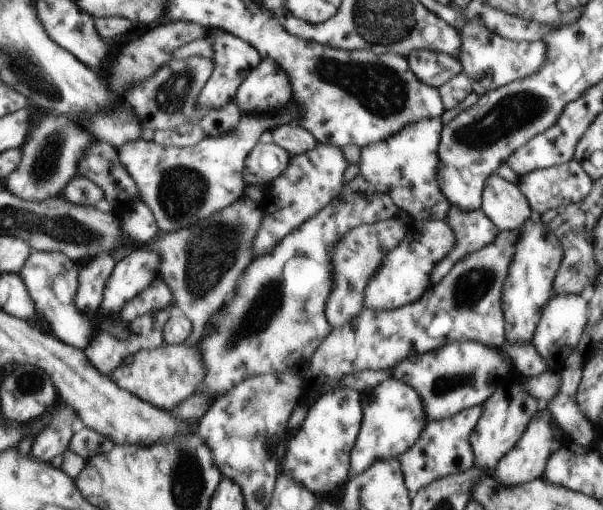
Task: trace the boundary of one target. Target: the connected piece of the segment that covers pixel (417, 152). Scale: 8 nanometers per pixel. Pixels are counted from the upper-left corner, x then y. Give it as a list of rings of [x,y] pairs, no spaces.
[[[433,117],[408,124],[402,132],[395,133],[386,141],[361,148],[359,169],[361,177],[375,189],[389,195],[399,210],[403,209],[414,221],[445,220],[453,206],[444,197],[437,183],[438,146],[443,129],[441,117]]]

